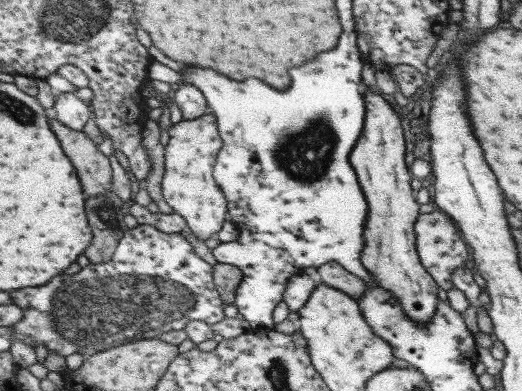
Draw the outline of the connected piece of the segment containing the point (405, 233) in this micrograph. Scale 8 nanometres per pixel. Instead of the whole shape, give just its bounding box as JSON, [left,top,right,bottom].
[349,88,438,325]

